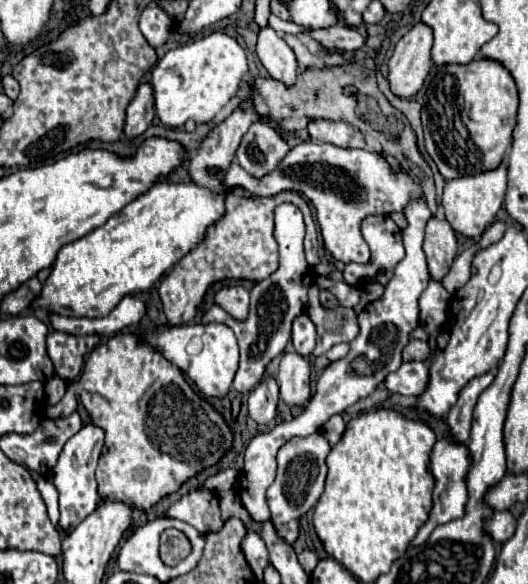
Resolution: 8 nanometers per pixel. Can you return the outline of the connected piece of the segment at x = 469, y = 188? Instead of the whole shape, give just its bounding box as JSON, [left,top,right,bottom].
[441,162,507,238]

